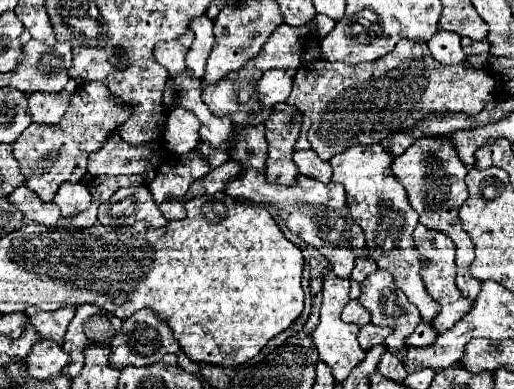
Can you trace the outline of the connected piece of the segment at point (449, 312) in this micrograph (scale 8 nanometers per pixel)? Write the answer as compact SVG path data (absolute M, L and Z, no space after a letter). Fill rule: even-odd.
M421 224L415 228L413 238L415 238L415 246L421 254L421 278L425 282L425 290L437 304L441 304L441 312L431 322L433 328L441 334L441 332L453 328L455 322L459 322L459 318L469 312L473 302L469 302L469 298L465 298L455 284L455 244L453 244L453 240L449 236L445 236L441 232L433 232Z

